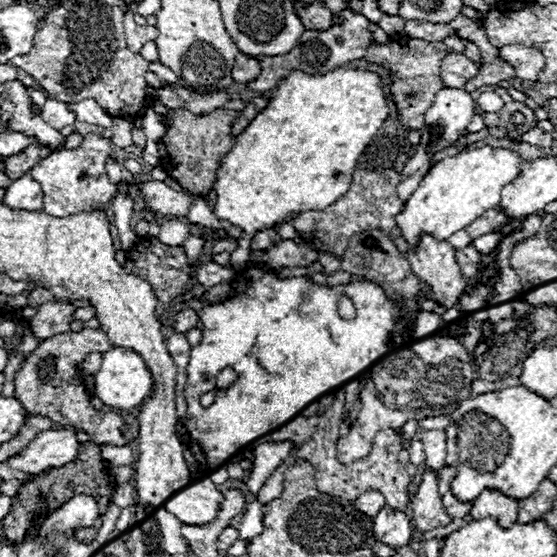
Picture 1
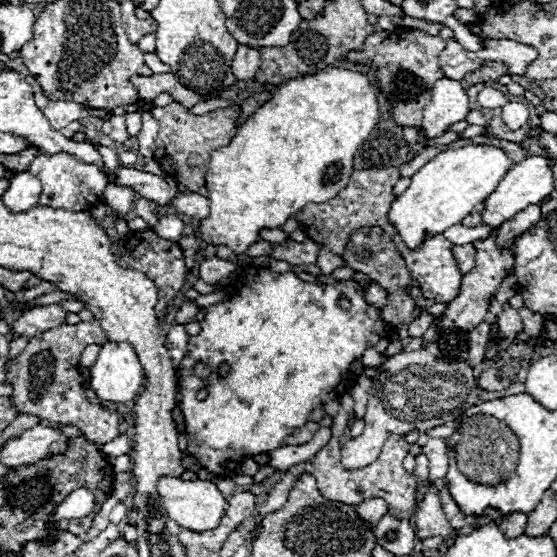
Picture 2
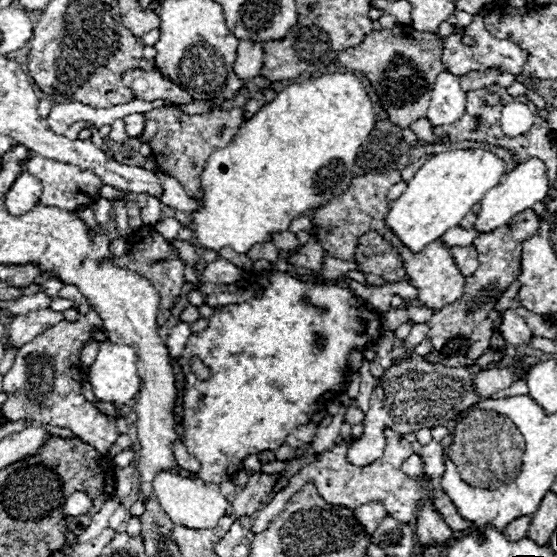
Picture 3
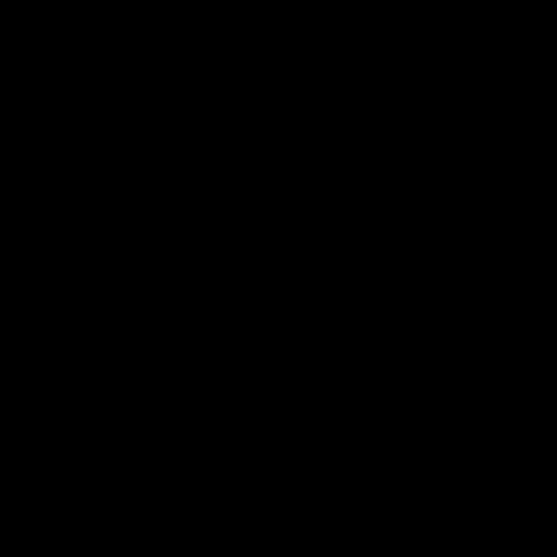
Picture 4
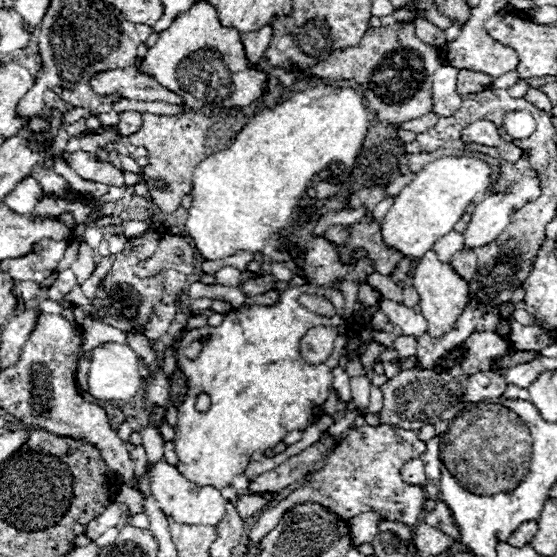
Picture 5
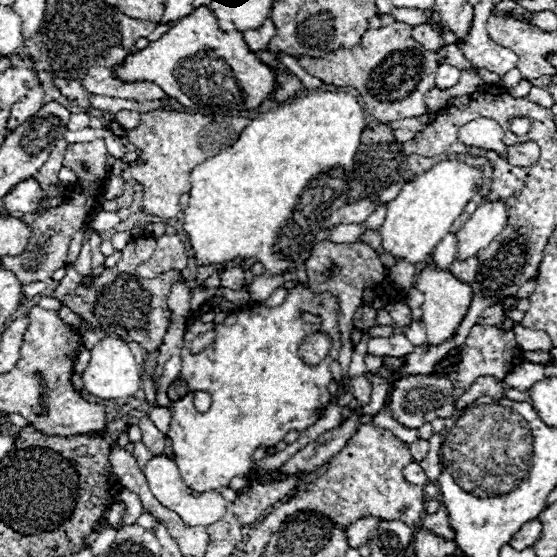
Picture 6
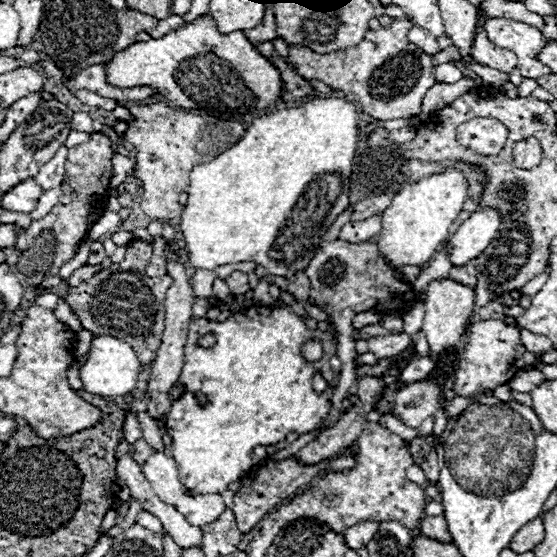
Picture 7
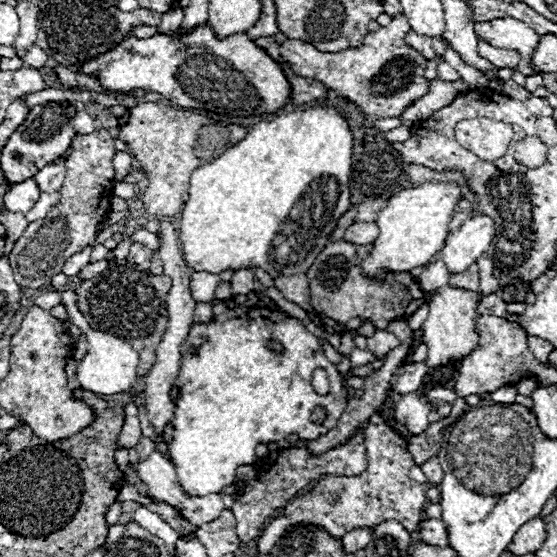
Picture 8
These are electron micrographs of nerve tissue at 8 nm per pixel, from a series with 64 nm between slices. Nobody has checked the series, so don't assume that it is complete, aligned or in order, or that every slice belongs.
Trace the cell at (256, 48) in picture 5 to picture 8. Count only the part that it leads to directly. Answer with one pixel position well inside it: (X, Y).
(267, 27)

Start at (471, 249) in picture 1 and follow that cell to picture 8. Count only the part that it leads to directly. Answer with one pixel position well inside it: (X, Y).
(470, 282)

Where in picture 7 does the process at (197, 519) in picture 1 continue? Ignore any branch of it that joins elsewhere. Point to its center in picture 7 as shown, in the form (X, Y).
(161, 471)

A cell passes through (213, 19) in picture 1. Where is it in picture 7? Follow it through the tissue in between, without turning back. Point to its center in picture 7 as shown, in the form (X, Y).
(197, 67)

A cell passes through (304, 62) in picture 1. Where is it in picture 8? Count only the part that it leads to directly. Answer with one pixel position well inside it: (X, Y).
(331, 9)

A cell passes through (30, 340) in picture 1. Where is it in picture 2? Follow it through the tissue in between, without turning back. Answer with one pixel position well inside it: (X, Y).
(19, 344)

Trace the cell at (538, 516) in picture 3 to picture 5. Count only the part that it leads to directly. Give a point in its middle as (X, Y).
(551, 523)

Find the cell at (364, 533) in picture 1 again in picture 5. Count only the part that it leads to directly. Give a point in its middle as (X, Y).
(309, 540)

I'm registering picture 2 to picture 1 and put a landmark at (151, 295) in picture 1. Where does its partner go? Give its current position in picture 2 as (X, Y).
(148, 290)

